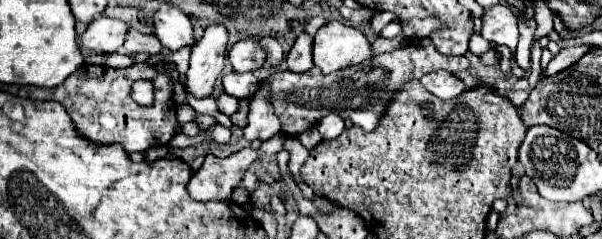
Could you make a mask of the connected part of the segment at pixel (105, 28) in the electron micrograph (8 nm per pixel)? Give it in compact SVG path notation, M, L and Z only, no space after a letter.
M100 16L100 18L92 20L92 24L78 38L78 42L84 50L106 54L106 52L116 52L124 44L126 34L128 34L126 22L114 20L108 16Z

